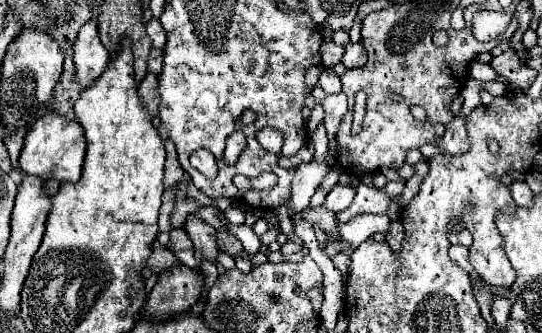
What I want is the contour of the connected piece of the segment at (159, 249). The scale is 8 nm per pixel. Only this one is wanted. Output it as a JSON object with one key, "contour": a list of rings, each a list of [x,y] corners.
{"contour":[[[154,242],[150,250],[152,250],[152,252],[150,252],[150,260],[148,260],[148,264],[146,264],[150,270],[160,272],[160,270],[166,270],[166,268],[178,264],[178,260],[174,258],[174,254],[172,254],[168,248],[160,246],[158,242]]]}

